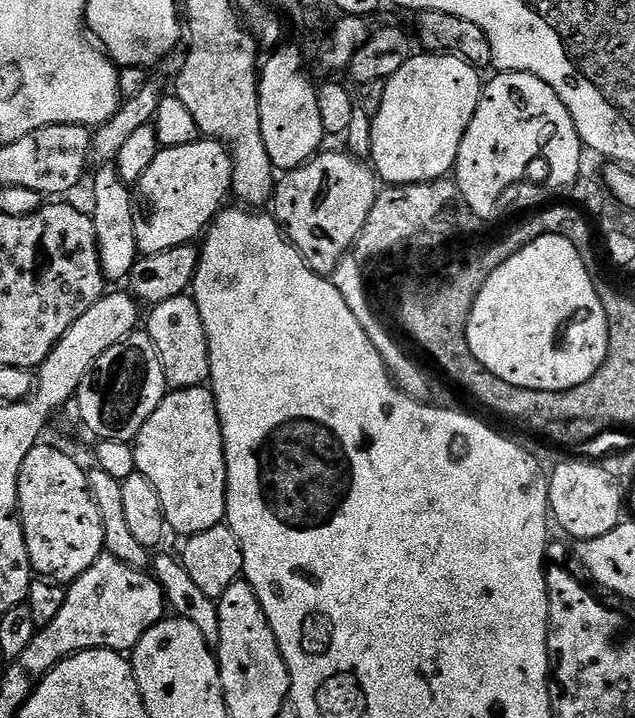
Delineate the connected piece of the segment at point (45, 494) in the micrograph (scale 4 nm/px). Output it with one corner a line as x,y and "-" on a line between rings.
47,442
35,444
26,454
26,462
22,462
22,470
18,474
18,498
20,499
20,521
24,527
24,537
26,538
26,550
32,563
33,573
37,577
55,580
57,582
71,582
77,580
104,552
104,527
102,526
102,514
96,505
96,499
92,497
92,491
88,488
88,472
80,469
80,464
72,456
67,456
60,448
51,448

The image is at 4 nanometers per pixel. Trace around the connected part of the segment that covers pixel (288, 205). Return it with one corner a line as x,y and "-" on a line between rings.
347,150
341,152
321,151
300,168
283,173
277,179
274,193
274,215
288,241
298,250
298,254
322,277
331,277
332,271
356,247
356,239
370,218
370,206
374,206
378,191
378,177
363,159

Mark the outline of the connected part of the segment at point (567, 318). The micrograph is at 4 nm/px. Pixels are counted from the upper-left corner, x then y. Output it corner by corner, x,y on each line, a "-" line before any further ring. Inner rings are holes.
540,236
518,254
506,258
478,290
470,310
466,338
474,358
502,382
535,392
565,392
582,386
606,362
610,330
608,315
602,306
601,289
588,273
589,261
571,242
561,236

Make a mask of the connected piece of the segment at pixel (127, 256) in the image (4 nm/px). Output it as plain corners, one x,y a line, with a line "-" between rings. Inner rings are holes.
113,163
101,165
96,172
92,184
94,210
91,209
90,215
95,224
96,240
99,242
100,264
107,281
122,282
127,279
140,256
134,230
136,217
134,196
131,187
121,178

